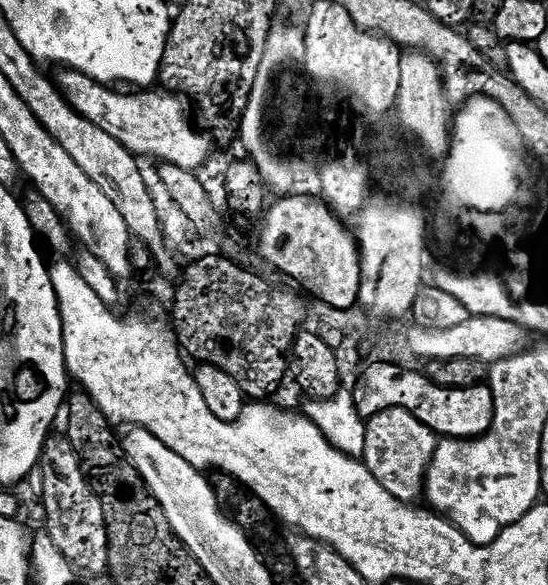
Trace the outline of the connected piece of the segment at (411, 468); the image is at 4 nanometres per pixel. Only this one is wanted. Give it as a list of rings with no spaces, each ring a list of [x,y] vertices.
[[[402,408],[383,410],[379,414],[368,417],[365,425],[365,454],[363,463],[371,474],[375,474],[375,482],[391,494],[391,498],[399,498],[399,502],[413,504],[422,499],[425,491],[425,475],[431,466],[431,458],[435,454],[439,437],[415,414]]]

